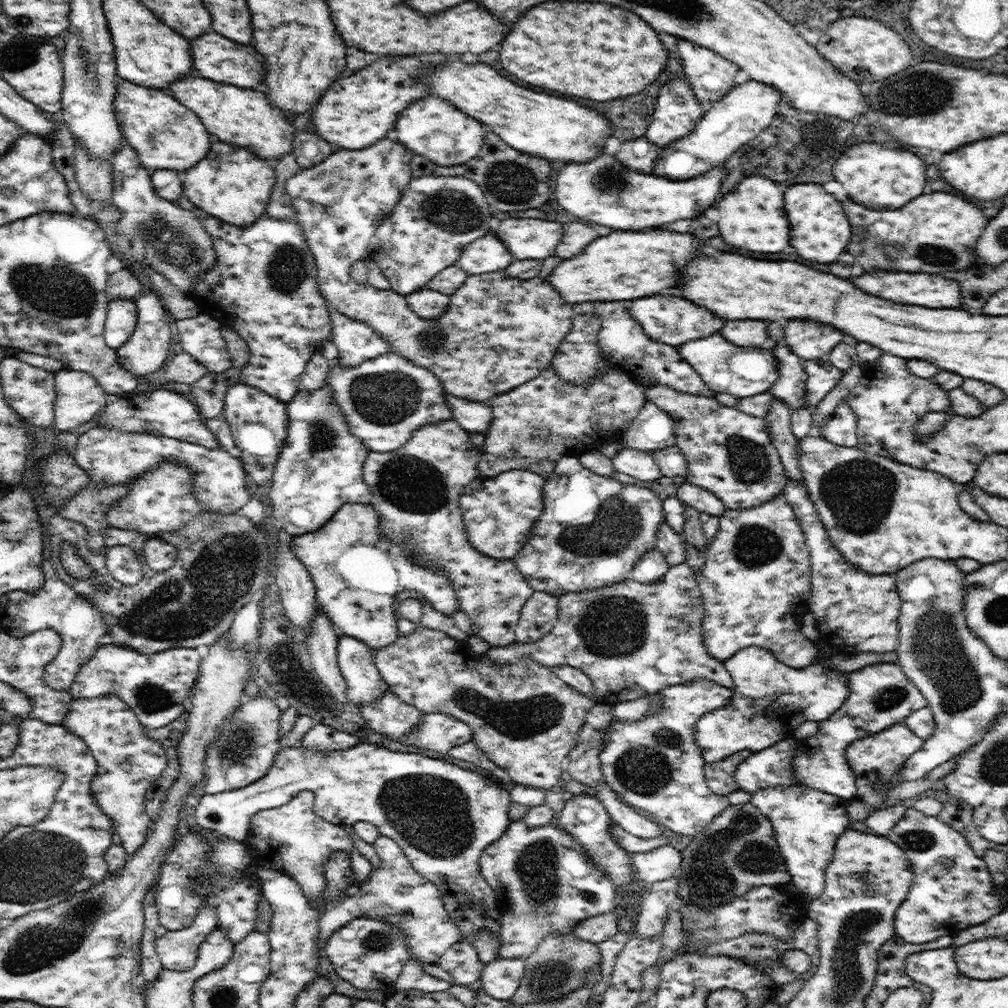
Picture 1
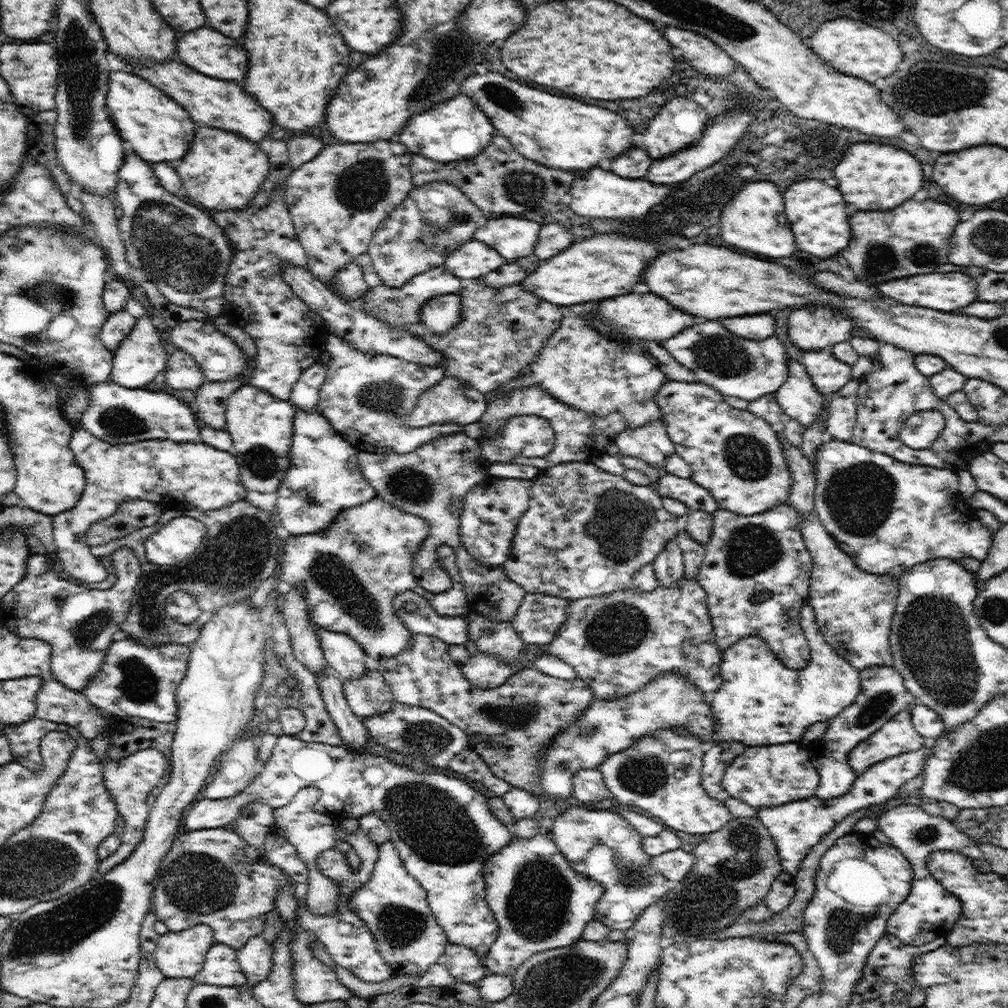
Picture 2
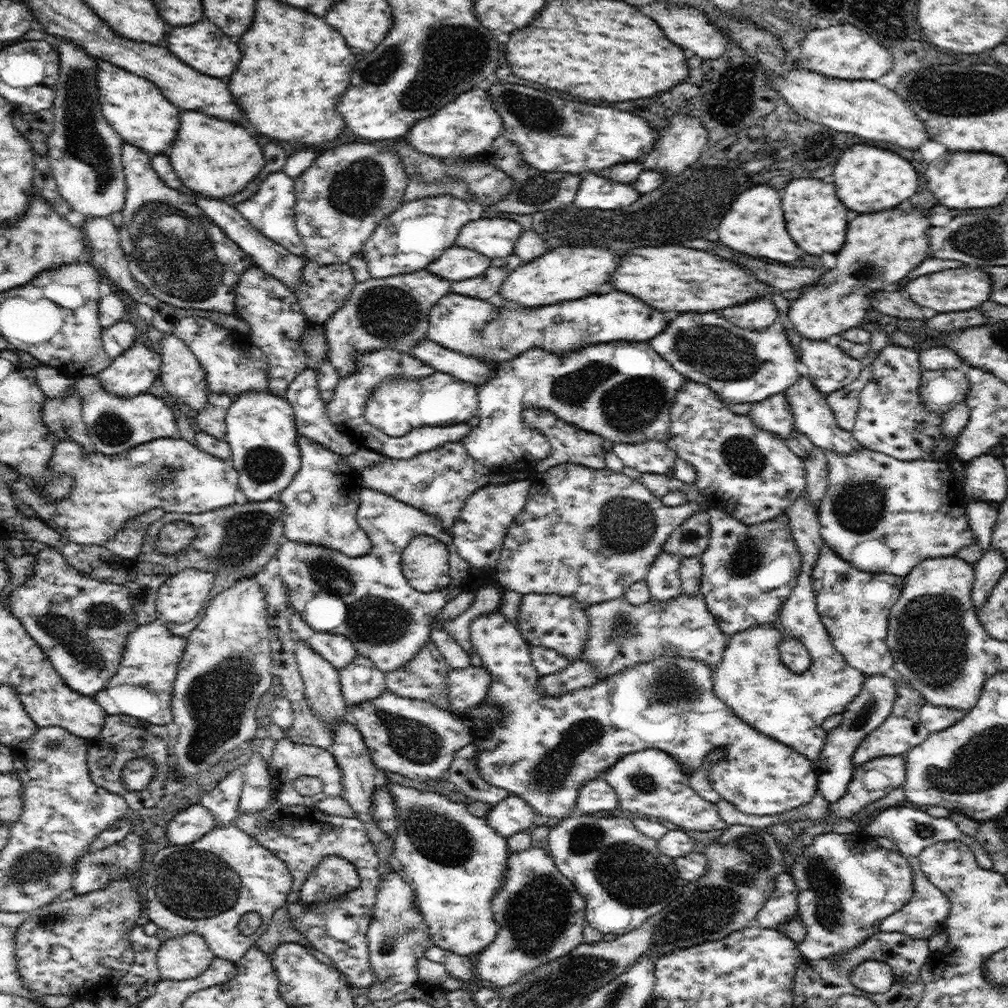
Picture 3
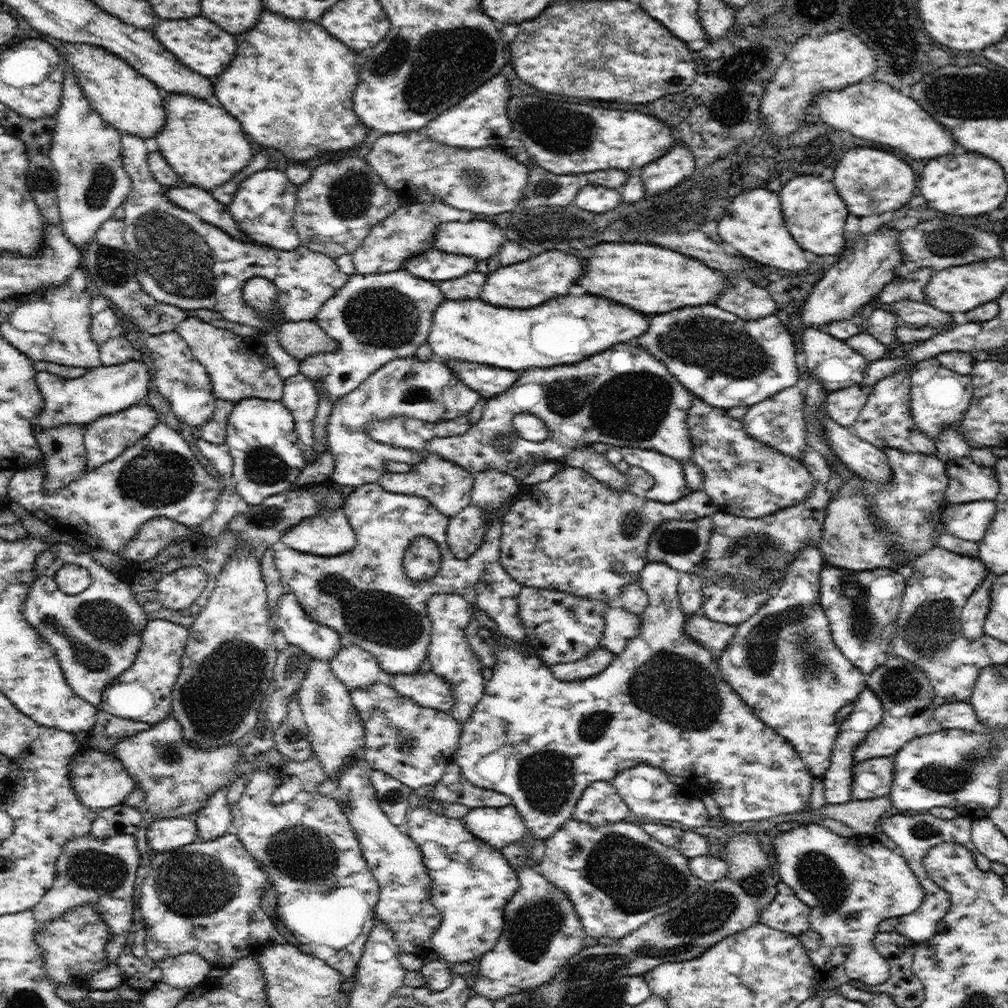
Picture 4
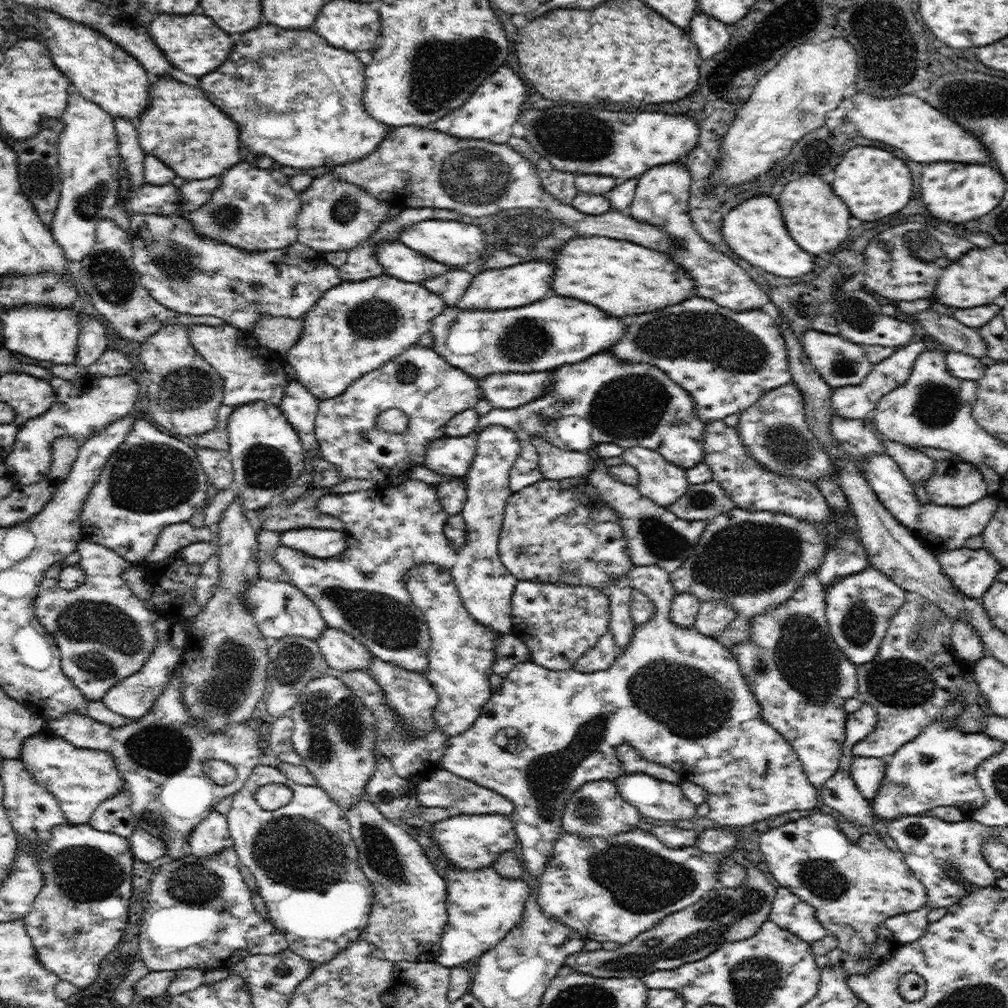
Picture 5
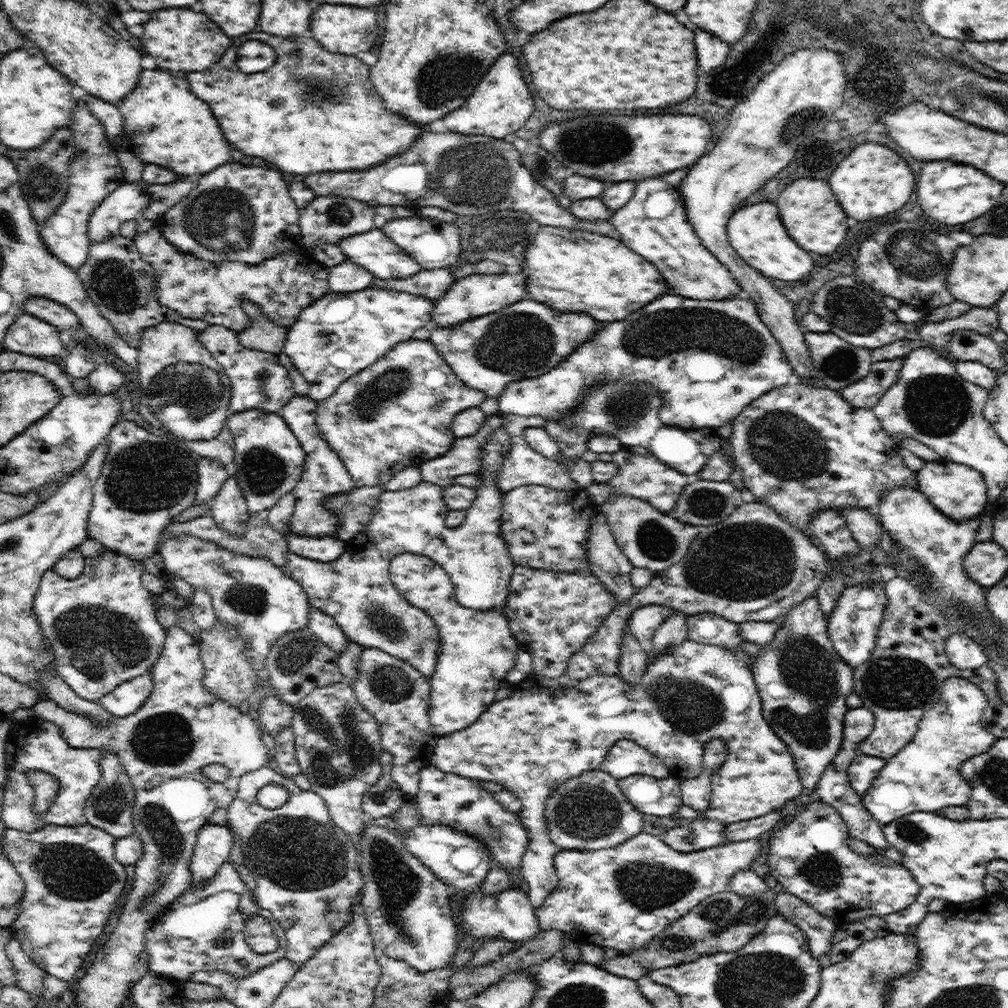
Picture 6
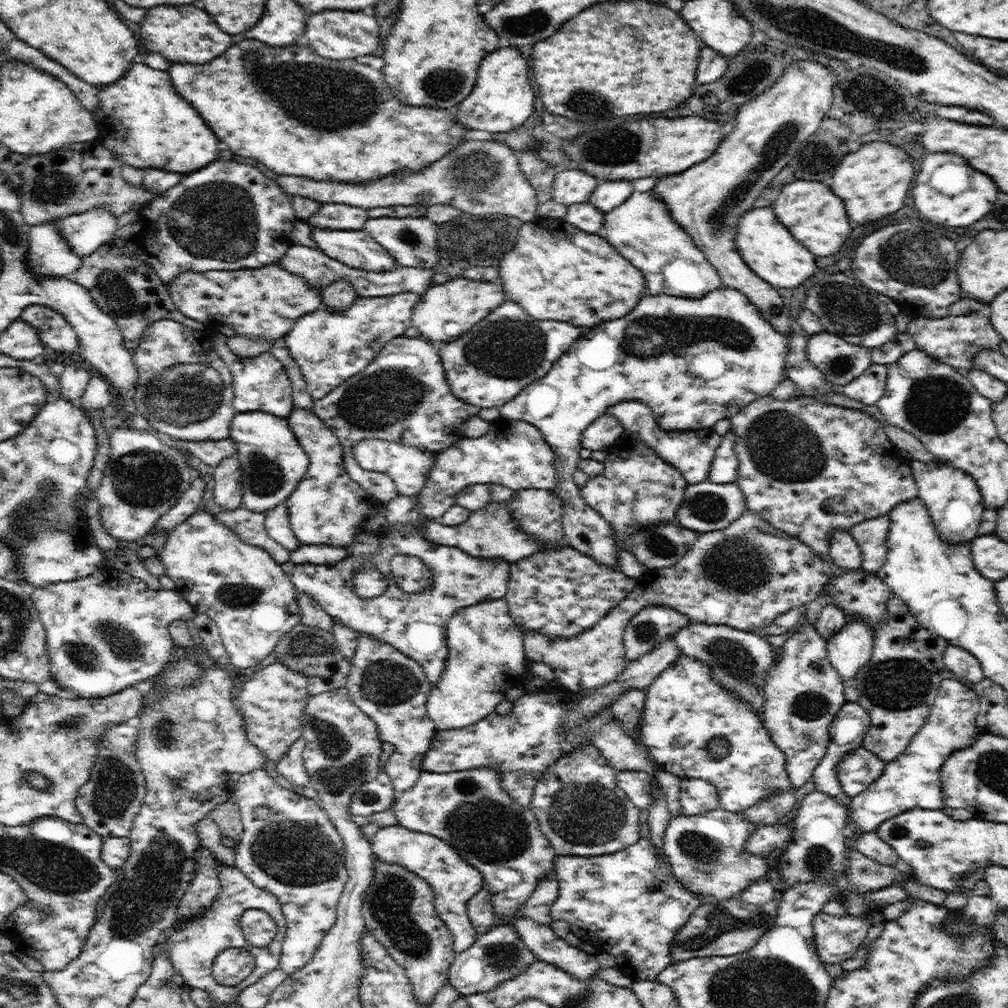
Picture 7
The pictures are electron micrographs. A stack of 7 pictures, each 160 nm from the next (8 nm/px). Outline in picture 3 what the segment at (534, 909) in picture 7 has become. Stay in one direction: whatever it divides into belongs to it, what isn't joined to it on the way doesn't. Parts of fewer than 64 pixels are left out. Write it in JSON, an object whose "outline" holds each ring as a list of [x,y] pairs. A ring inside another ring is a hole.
{"outline":[[[662,551],[651,564],[645,582],[650,589],[650,601],[670,602],[683,593],[679,571],[681,558]],[[491,612],[488,614],[481,614],[477,619],[472,621],[469,628],[471,643],[476,652],[480,655],[484,667],[491,676],[491,685],[487,692],[485,700],[482,703],[489,703],[492,701],[503,708],[503,716],[499,718],[498,722],[489,724],[489,733],[485,738],[474,739],[474,744],[477,746],[477,767],[479,768],[479,775],[485,778],[491,786],[498,786],[506,790],[512,796],[522,798],[526,804],[530,804],[534,809],[534,814],[546,816],[549,819],[559,818],[564,819],[569,816],[577,804],[578,792],[586,781],[602,776],[606,769],[609,769],[613,764],[625,756],[625,754],[635,753],[639,750],[646,749],[660,749],[669,752],[677,761],[679,765],[688,773],[694,774],[697,768],[703,763],[706,755],[714,749],[721,748],[725,750],[725,755],[722,760],[715,762],[709,770],[708,776],[712,783],[712,788],[715,792],[720,794],[721,799],[724,799],[734,805],[738,810],[744,814],[756,816],[768,816],[781,814],[793,809],[806,805],[814,799],[817,789],[817,778],[814,764],[808,760],[806,756],[800,754],[797,750],[782,744],[778,740],[774,740],[768,736],[760,734],[754,730],[749,724],[746,724],[741,718],[736,716],[736,713],[725,703],[722,702],[713,691],[713,670],[705,663],[695,660],[694,658],[684,658],[683,656],[664,656],[661,654],[657,656],[652,662],[641,662],[632,668],[625,668],[612,676],[599,679],[594,686],[587,686],[586,688],[579,688],[573,692],[565,692],[564,694],[557,694],[557,696],[548,696],[541,688],[539,682],[541,681],[541,674],[537,672],[531,661],[530,647],[527,640],[522,636],[521,630],[517,627],[514,621],[509,621],[505,616],[498,612]]]}

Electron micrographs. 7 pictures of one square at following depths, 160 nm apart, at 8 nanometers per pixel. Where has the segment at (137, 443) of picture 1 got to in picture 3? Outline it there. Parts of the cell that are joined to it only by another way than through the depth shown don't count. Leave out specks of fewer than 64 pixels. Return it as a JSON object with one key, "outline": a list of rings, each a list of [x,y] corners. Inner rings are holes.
{"outline":[[[179,436],[158,438],[136,446],[130,451],[114,455],[102,454],[95,450],[90,454],[82,454],[80,444],[72,442],[72,440],[64,440],[64,442],[58,442],[54,447],[54,455],[49,463],[54,474],[64,473],[75,478],[69,496],[62,500],[49,500],[41,492],[43,486],[37,486],[31,478],[21,474],[18,480],[15,480],[14,484],[10,486],[11,493],[16,498],[20,498],[22,502],[29,504],[34,512],[37,512],[37,517],[42,522],[79,545],[105,546],[105,542],[111,539],[125,522],[153,508],[163,508],[166,513],[203,513],[233,505],[236,502],[236,492],[239,490],[239,474],[231,460],[210,456],[210,454],[204,453],[204,450],[196,448],[194,444],[182,440]]]}

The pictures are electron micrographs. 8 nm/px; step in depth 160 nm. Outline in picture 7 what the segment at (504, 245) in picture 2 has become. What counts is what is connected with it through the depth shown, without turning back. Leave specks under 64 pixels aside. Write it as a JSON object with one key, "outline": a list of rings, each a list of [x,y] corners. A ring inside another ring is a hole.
{"outline":[[[428,217],[369,218],[363,231],[367,232],[379,245],[382,245],[400,266],[432,269],[439,259],[439,223]]]}

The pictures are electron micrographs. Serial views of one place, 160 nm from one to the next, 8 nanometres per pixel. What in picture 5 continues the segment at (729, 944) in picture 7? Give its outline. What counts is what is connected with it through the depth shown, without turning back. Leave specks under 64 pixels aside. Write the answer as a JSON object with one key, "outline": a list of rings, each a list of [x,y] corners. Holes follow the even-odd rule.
{"outline":[[[748,866],[745,869],[747,877],[740,886],[734,888],[718,886],[714,893],[706,894],[691,906],[662,918],[654,928],[640,933],[628,944],[620,945],[615,950],[588,951],[584,948],[578,953],[568,955],[566,965],[577,970],[580,974],[596,978],[636,977],[642,979],[645,974],[650,974],[655,970],[672,970],[687,962],[702,960],[725,942],[743,941],[753,937],[760,930],[760,926],[769,920],[769,912],[777,893],[777,887],[770,883],[766,874],[758,867]]]}

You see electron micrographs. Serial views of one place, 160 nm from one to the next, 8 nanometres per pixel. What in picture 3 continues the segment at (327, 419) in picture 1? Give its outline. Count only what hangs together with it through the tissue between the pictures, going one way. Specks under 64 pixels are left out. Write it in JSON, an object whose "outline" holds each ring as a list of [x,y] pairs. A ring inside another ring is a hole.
{"outline":[[[297,433],[301,465],[292,482],[277,495],[283,504],[282,518],[286,538],[333,548],[349,557],[358,557],[371,550],[371,540],[357,522],[360,491],[364,486],[359,470],[346,465],[342,455],[310,441]]]}

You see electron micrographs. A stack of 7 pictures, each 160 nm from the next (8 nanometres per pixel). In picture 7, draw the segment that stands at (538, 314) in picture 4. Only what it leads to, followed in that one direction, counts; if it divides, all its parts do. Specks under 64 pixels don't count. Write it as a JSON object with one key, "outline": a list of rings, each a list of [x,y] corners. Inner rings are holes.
{"outline":[[[503,302],[461,338],[443,344],[439,355],[454,396],[480,408],[500,408],[519,390],[544,378],[554,362],[578,341],[581,330],[570,322],[534,320],[517,302]]]}

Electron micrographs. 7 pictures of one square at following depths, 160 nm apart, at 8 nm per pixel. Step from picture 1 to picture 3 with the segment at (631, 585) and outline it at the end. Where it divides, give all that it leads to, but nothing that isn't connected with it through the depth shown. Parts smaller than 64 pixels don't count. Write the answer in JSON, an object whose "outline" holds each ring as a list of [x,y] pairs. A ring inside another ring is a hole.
{"outline":[[[682,593],[670,602],[648,601],[633,605],[624,596],[585,607],[589,620],[587,641],[580,660],[597,668],[599,679],[612,676],[657,656],[683,656],[705,662],[713,671],[720,664],[730,636],[724,634],[708,610],[703,594]],[[484,666],[451,669],[447,677],[454,714],[465,713],[472,705],[482,703],[491,685],[490,673]]]}

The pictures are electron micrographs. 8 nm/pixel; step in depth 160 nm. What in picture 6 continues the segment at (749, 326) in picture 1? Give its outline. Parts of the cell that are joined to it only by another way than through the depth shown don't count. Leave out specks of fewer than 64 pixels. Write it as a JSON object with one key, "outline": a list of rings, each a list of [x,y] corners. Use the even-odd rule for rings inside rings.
{"outline":[[[662,176],[637,181],[632,198],[618,210],[613,211],[609,219],[618,231],[619,239],[630,246],[634,252],[656,264],[656,268],[662,272],[667,280],[670,292],[674,295],[698,299],[698,300],[726,300],[734,298],[741,292],[741,286],[734,280],[730,271],[704,246],[692,223],[686,214],[684,199],[674,186],[664,182]]]}

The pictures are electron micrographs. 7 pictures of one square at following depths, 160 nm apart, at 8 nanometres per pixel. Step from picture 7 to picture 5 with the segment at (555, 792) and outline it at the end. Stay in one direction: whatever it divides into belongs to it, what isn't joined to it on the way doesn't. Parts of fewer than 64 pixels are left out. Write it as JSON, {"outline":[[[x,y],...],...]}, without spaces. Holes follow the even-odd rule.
{"outline":[[[604,778],[586,782],[586,785],[582,785],[574,795],[570,795],[570,799],[563,804],[560,822],[564,833],[577,834],[584,838],[604,837],[605,839],[610,835],[634,830],[641,824],[640,812],[620,797],[614,781]]]}

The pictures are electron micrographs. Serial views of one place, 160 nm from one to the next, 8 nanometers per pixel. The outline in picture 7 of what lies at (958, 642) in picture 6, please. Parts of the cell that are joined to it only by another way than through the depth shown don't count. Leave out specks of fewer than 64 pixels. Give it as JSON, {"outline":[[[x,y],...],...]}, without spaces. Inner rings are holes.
{"outline":[[[948,645],[943,651],[942,661],[952,676],[963,683],[976,685],[985,677],[980,661],[961,646]]]}

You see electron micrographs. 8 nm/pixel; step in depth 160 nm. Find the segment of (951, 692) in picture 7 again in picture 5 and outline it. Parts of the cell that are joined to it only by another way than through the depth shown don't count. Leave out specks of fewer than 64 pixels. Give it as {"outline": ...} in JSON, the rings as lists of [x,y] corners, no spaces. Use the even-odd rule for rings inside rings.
{"outline":[[[951,698],[939,718],[934,718],[924,732],[906,742],[887,759],[885,777],[876,799],[871,802],[876,816],[894,820],[903,815],[929,814],[939,806],[953,806],[959,808],[966,818],[973,818],[973,812],[986,805],[986,798],[977,781],[977,766],[1002,751],[1005,743],[983,732],[962,732],[957,726],[962,709],[961,700]]]}

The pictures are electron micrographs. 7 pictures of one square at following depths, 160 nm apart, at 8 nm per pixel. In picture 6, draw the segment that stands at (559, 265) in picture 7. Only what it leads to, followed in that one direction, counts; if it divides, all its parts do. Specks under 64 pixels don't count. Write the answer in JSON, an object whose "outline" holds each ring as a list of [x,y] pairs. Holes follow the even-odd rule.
{"outline":[[[541,225],[533,243],[525,252],[525,259],[522,271],[528,276],[528,294],[533,301],[544,302],[556,310],[566,310],[566,314],[576,310],[586,312],[600,324],[623,320],[634,310],[644,308],[658,296],[664,296],[669,288],[666,286],[667,280],[662,278],[662,274],[654,268],[654,264],[650,264],[634,250],[624,246],[620,239],[597,232]]]}

